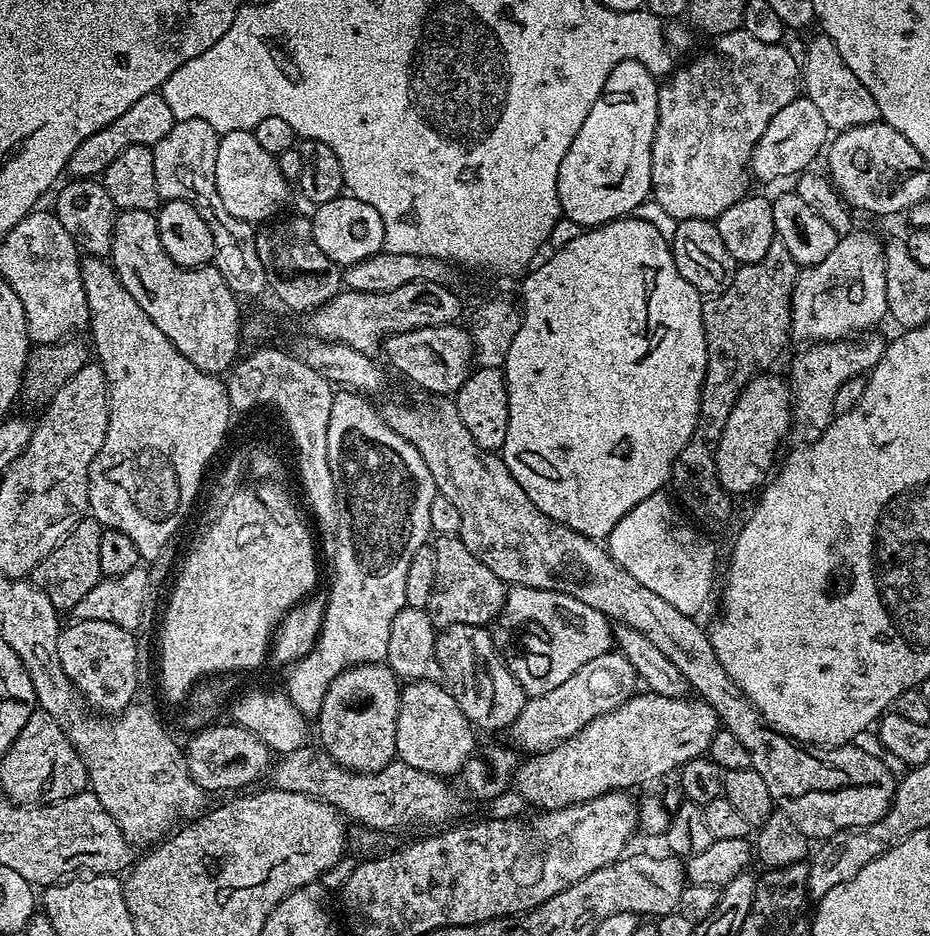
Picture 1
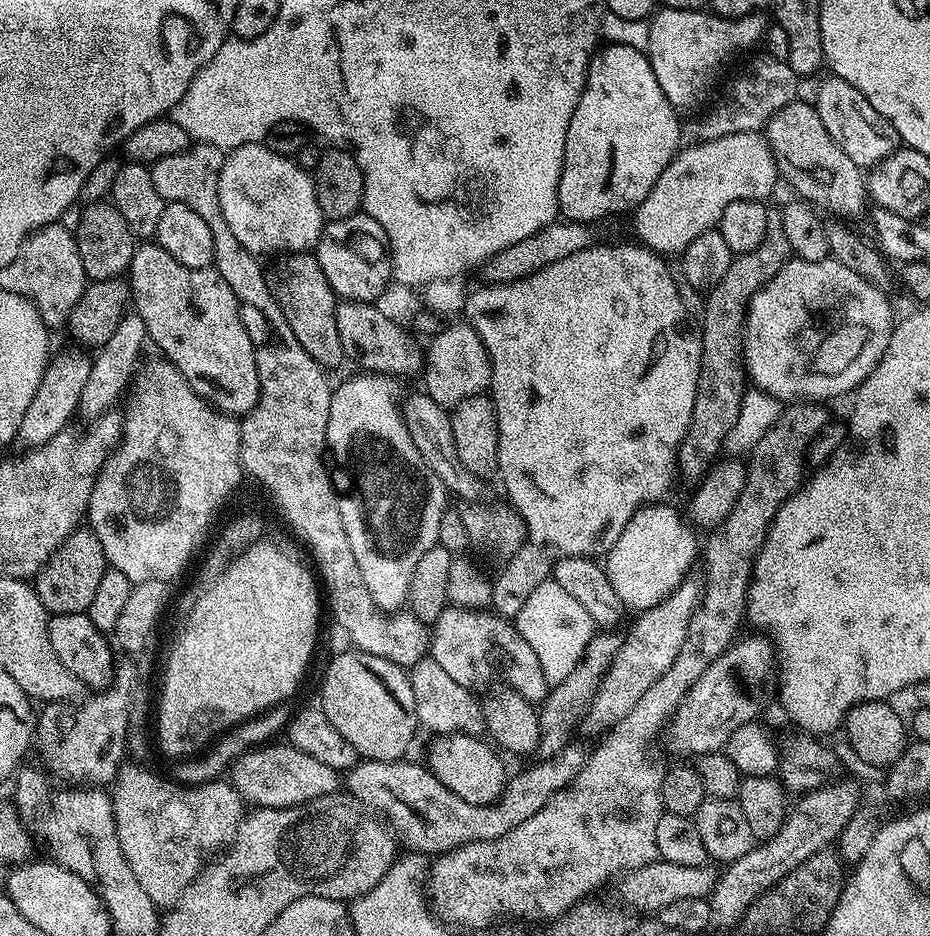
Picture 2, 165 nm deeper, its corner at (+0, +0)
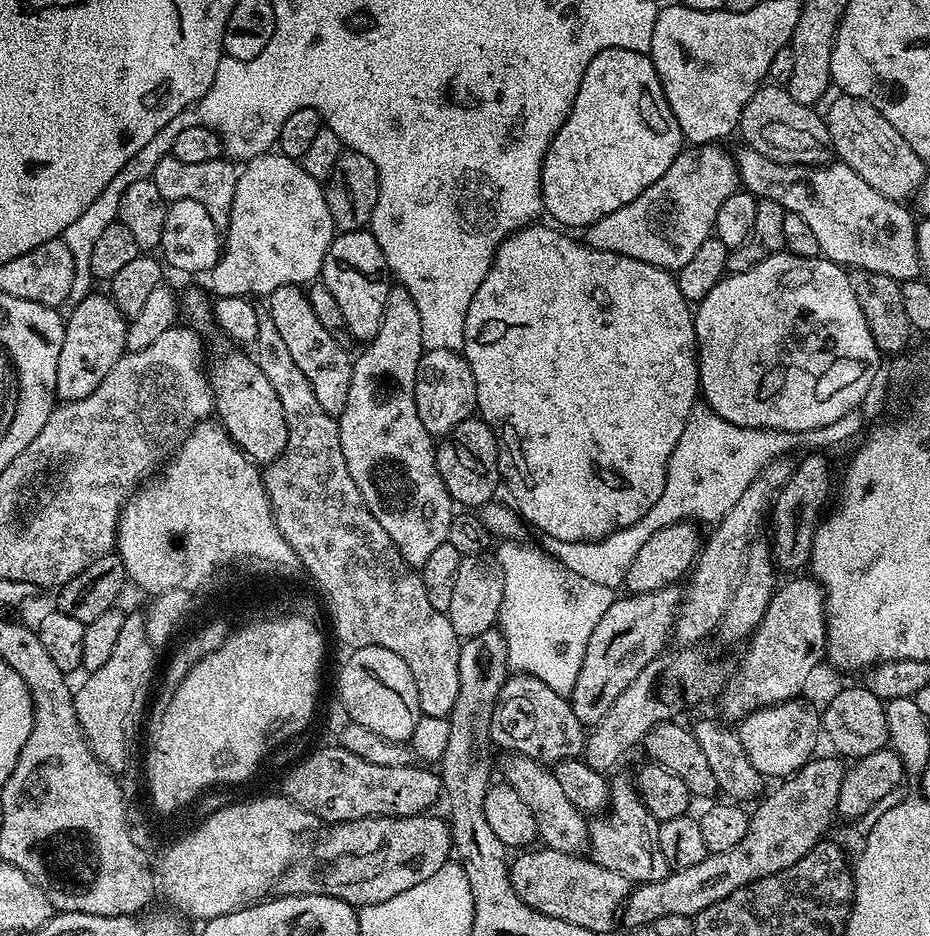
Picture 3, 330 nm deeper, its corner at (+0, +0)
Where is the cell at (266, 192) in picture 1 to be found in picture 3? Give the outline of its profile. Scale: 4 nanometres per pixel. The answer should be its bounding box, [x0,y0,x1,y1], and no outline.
[209,152,336,298]

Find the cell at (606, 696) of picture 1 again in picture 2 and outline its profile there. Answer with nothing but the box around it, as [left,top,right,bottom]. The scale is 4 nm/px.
[582,578,702,734]

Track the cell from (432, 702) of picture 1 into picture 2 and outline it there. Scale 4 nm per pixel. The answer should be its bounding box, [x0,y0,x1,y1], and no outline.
[426,732,506,804]

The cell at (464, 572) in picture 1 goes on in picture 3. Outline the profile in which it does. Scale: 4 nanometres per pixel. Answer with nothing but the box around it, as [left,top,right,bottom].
[489,674,586,766]

